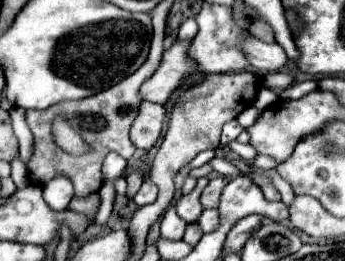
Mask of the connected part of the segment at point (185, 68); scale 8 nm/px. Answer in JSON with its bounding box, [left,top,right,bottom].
[141,41,197,105]

